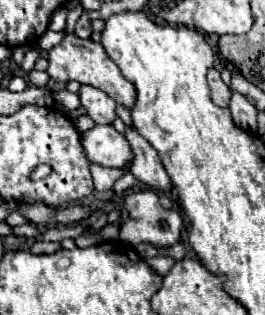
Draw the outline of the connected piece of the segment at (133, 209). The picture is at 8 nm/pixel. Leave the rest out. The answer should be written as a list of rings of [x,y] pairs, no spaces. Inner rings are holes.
[[[150,189],[140,191],[140,193],[130,193],[128,197],[116,199],[122,205],[128,207],[130,219],[120,227],[120,241],[128,245],[138,245],[138,243],[150,243],[160,249],[168,249],[174,243],[180,241],[180,229],[182,229],[182,217],[174,209],[164,209],[158,201],[158,195]]]

